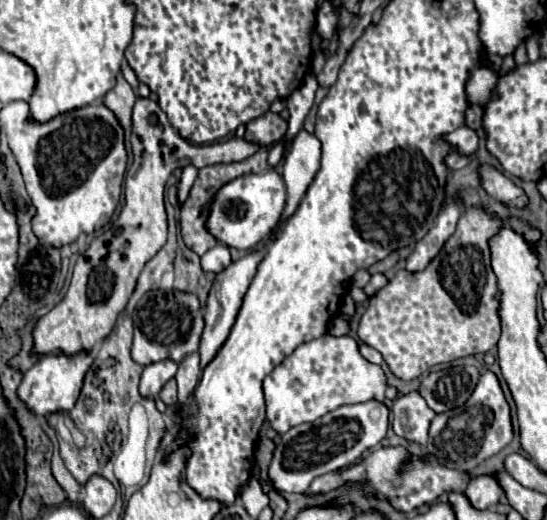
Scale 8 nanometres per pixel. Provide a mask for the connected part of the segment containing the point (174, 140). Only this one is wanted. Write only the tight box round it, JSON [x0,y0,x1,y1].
[33,98,261,356]

